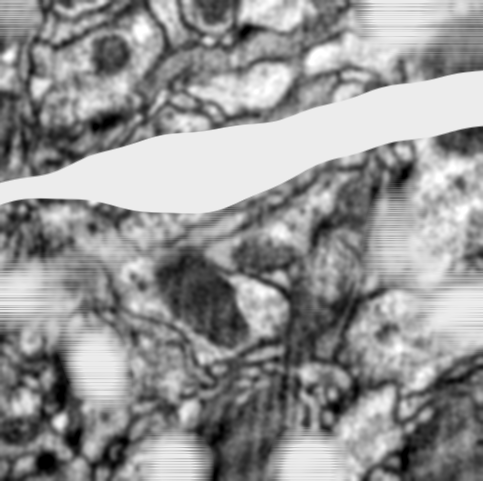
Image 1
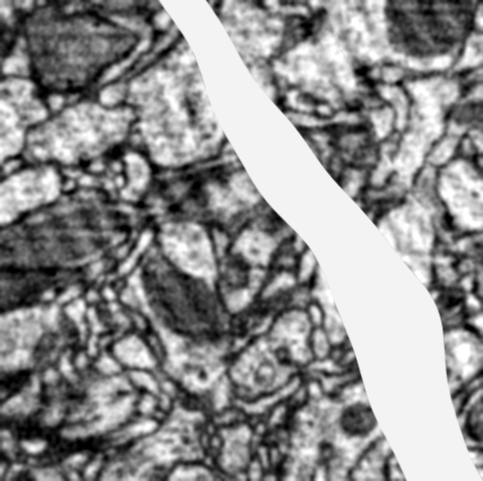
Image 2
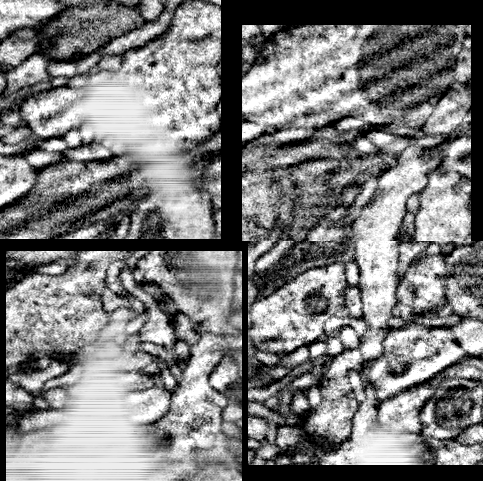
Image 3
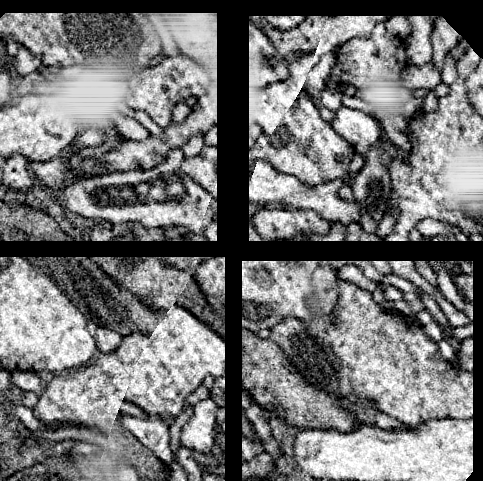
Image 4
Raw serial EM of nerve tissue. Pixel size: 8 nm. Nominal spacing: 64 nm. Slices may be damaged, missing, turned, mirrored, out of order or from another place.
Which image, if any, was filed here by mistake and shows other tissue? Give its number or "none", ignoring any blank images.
none

